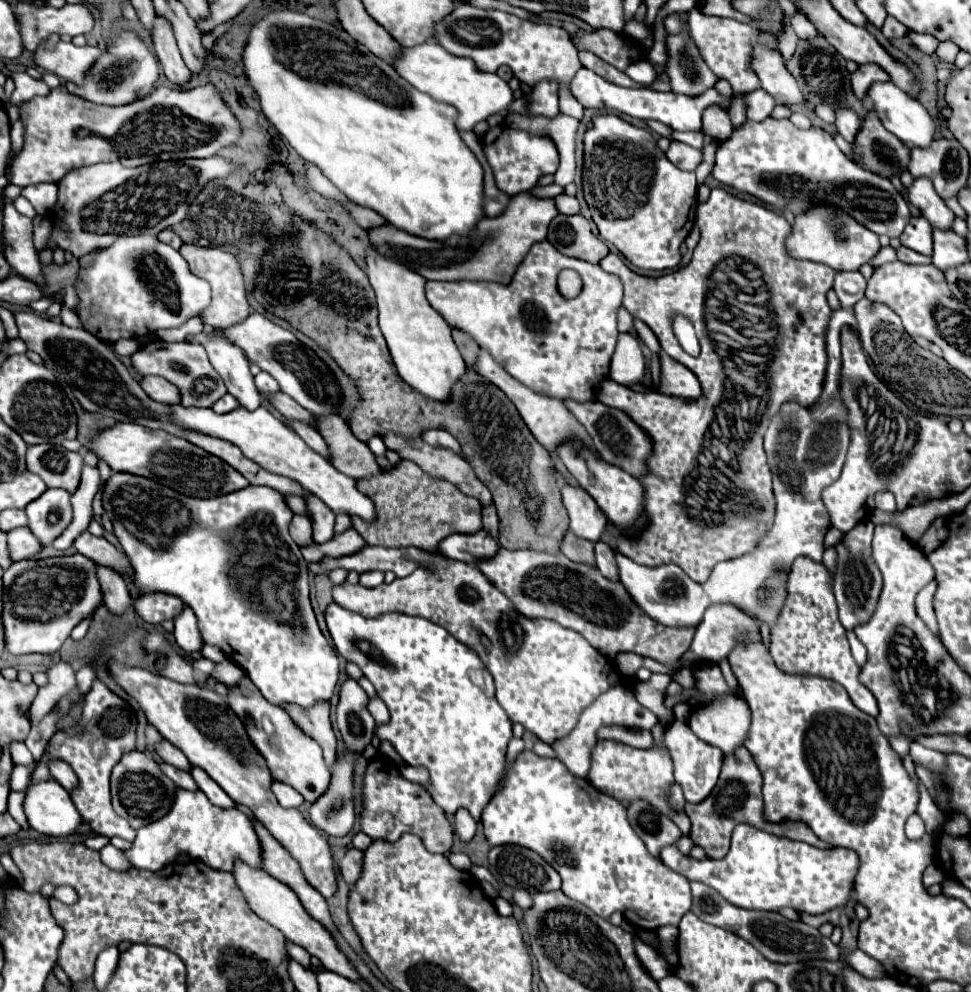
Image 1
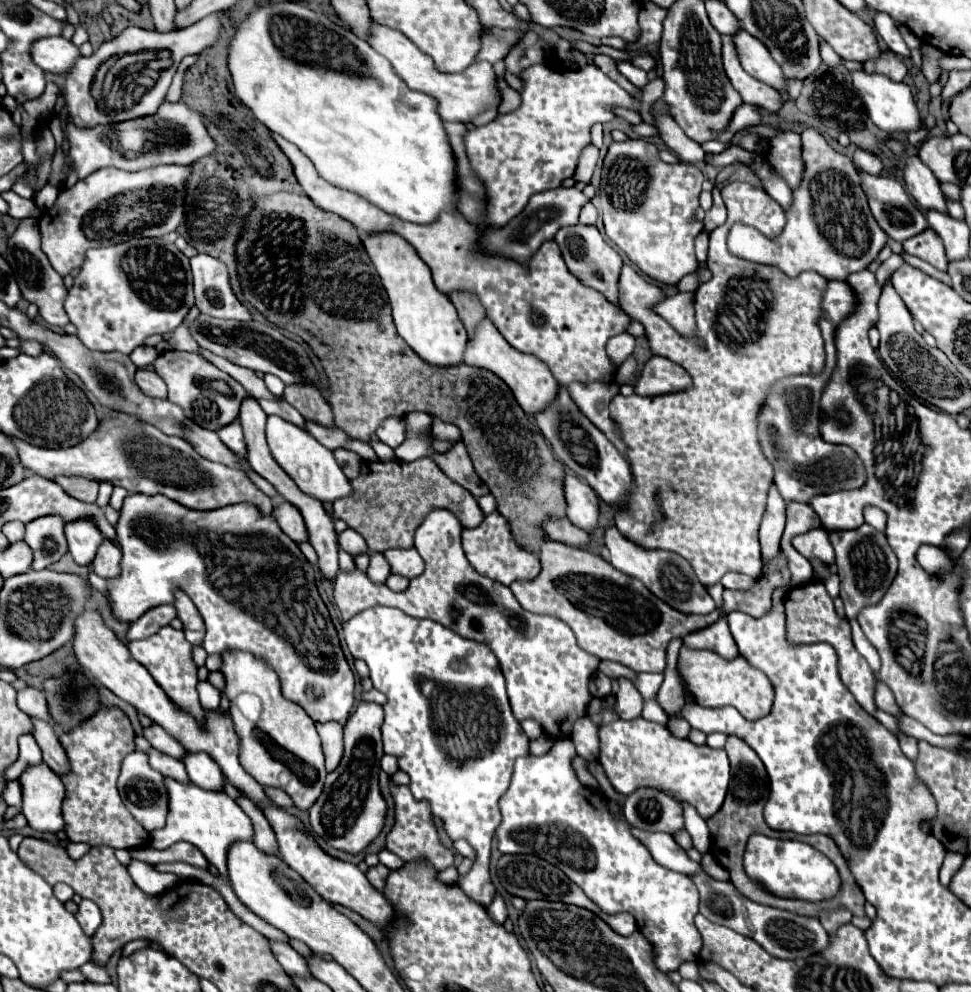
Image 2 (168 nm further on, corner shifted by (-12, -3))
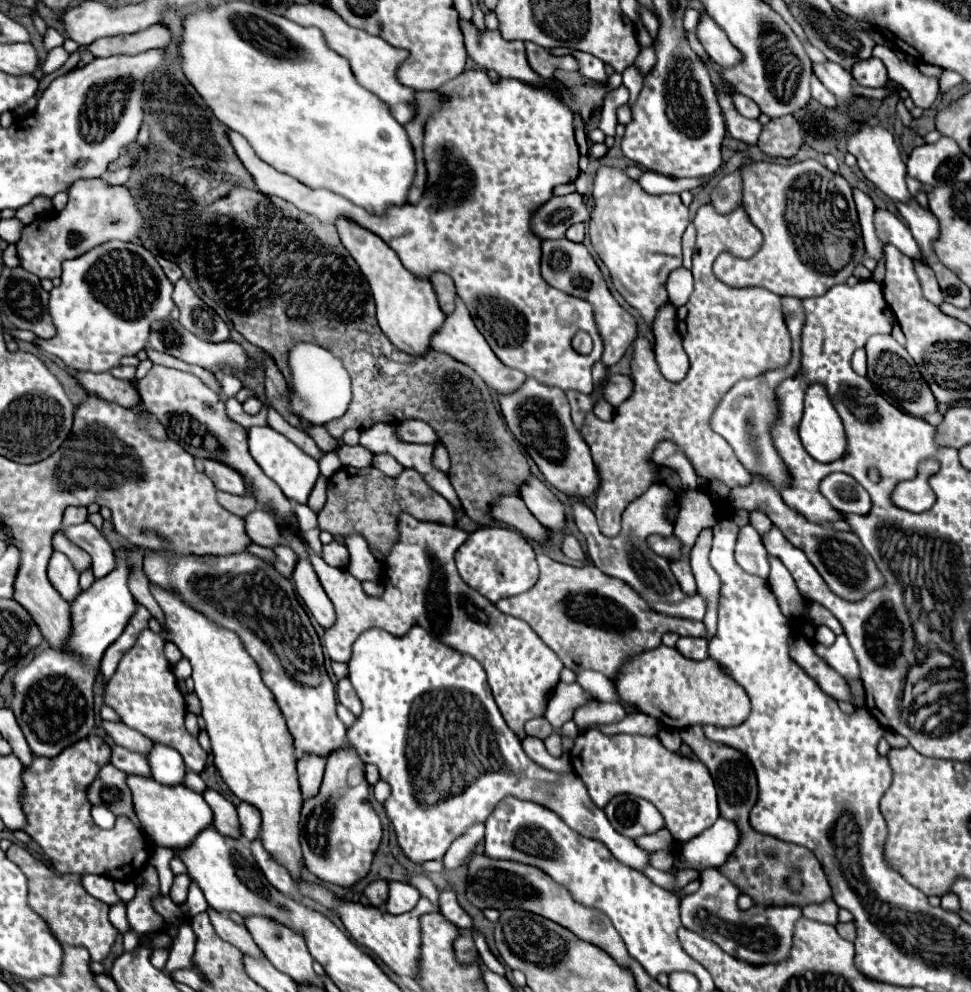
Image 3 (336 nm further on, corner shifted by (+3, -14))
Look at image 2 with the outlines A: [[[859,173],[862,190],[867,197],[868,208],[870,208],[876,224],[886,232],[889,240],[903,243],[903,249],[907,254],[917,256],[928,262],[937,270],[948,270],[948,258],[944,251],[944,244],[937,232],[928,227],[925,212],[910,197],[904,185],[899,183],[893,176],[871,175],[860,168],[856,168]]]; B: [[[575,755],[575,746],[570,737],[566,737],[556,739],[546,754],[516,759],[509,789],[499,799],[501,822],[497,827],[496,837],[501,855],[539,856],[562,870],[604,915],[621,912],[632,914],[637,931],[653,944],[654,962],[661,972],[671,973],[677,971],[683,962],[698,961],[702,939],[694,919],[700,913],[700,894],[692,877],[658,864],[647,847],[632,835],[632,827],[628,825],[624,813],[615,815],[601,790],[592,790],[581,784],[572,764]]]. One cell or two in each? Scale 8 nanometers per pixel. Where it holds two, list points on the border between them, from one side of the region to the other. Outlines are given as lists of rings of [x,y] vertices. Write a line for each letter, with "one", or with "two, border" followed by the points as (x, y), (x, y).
A: two, border (927, 226), (916, 235), (912, 235), (901, 242)
B: one

